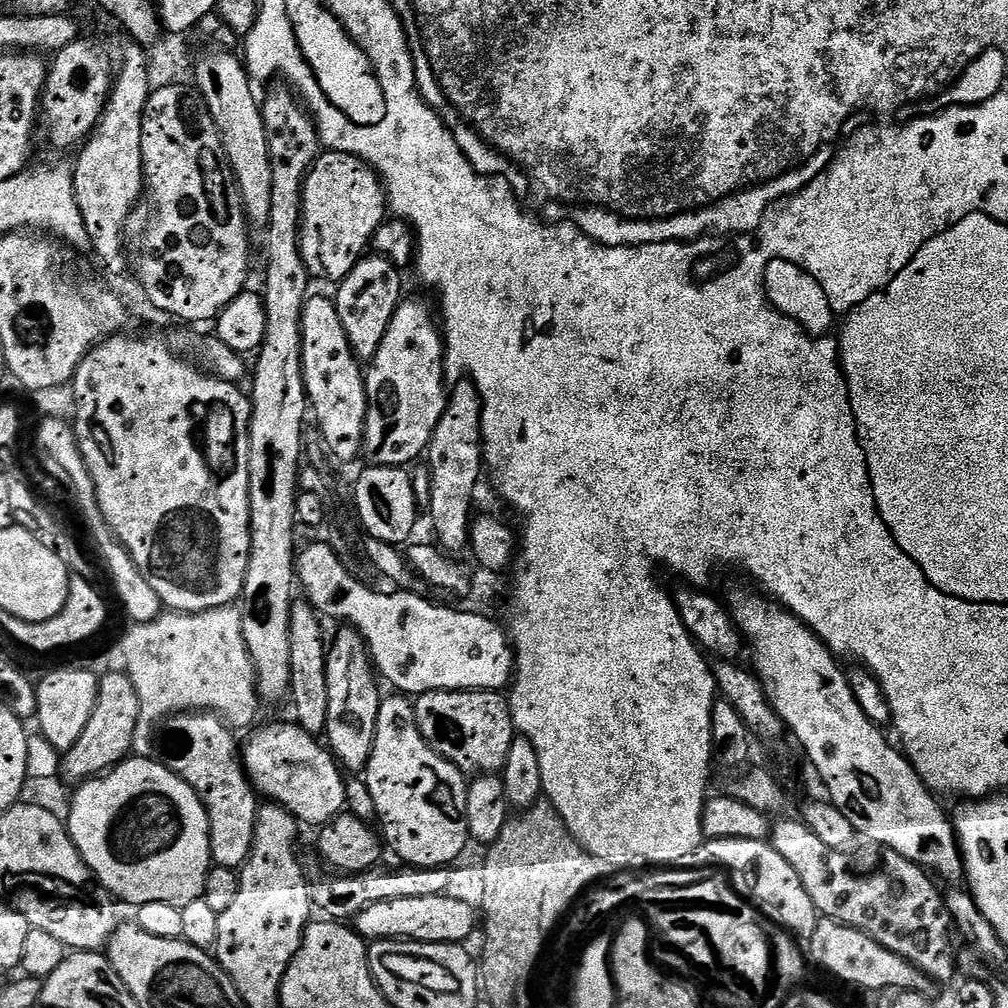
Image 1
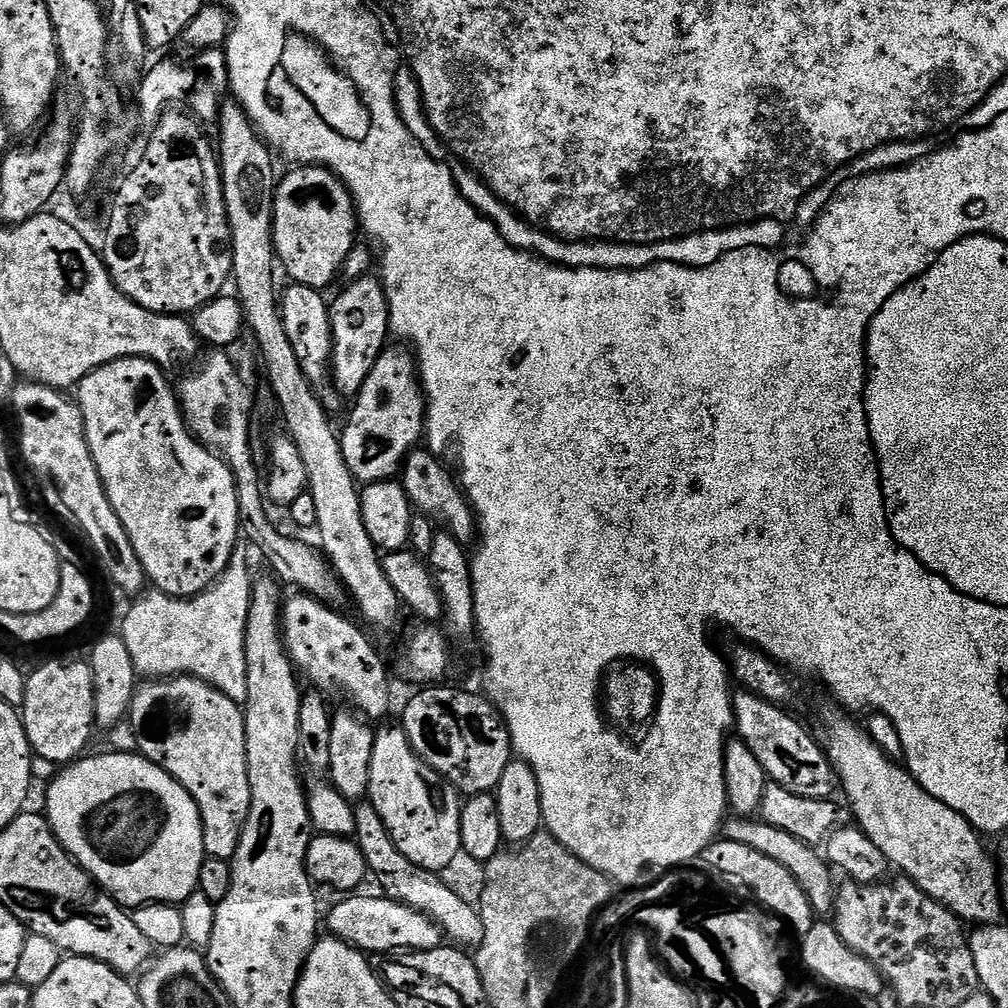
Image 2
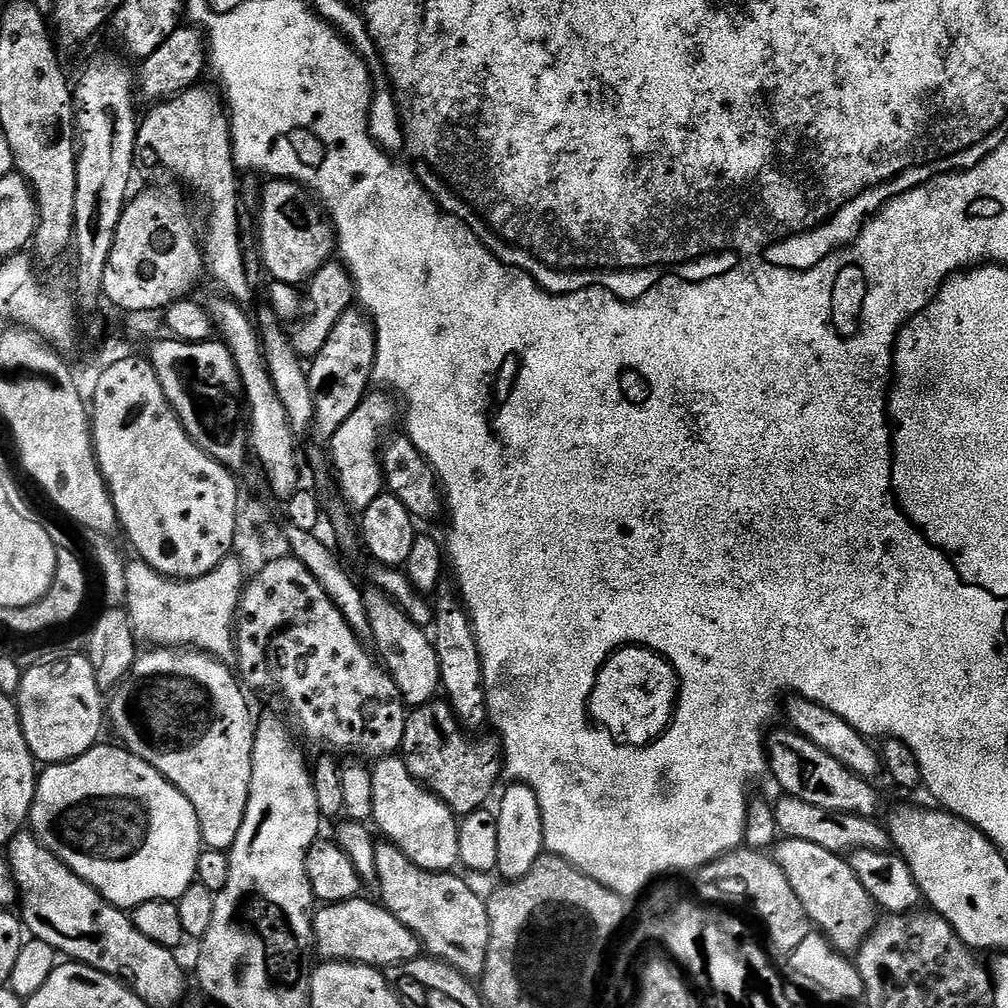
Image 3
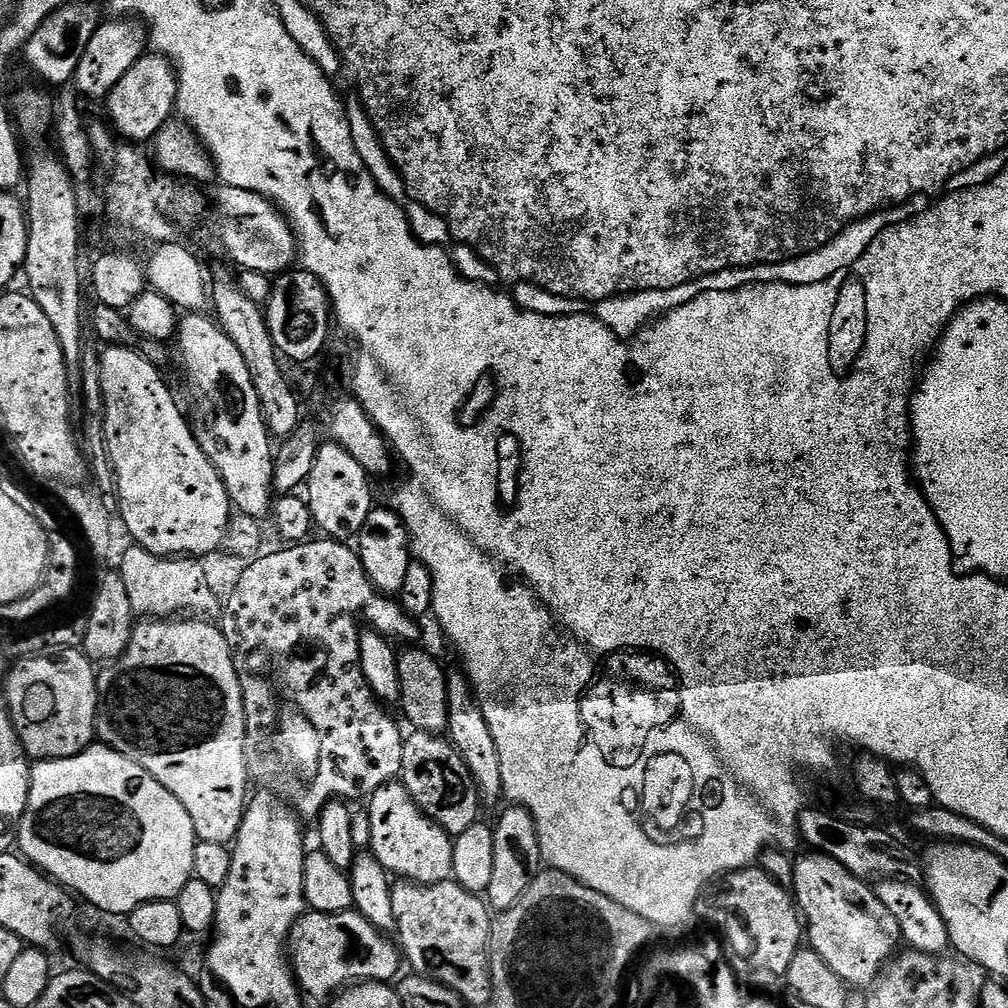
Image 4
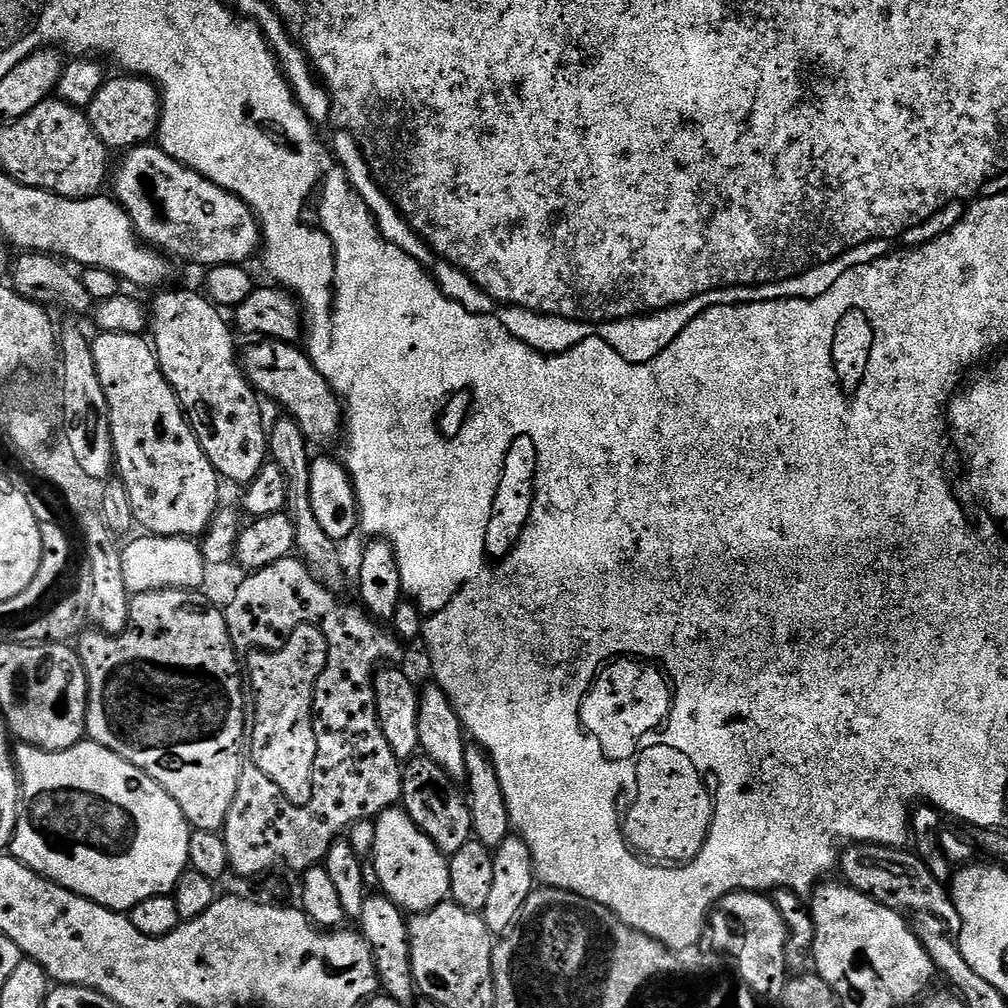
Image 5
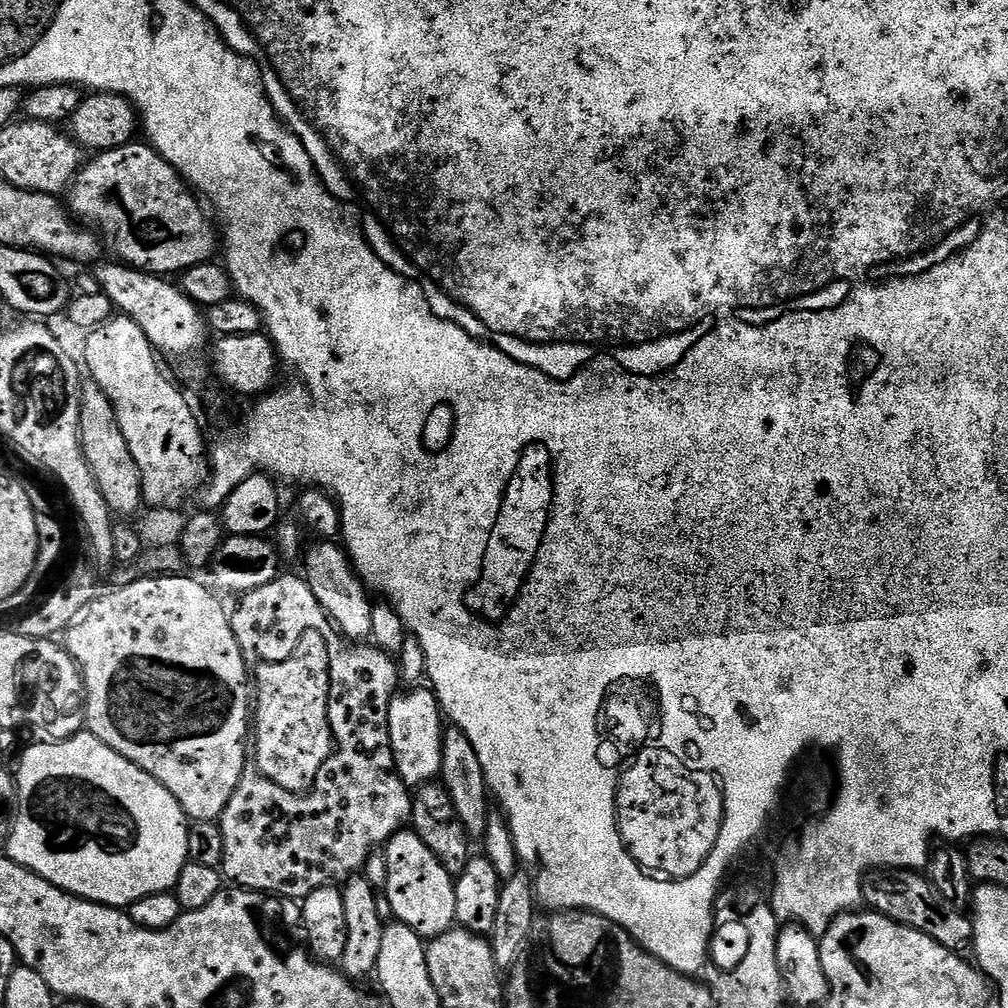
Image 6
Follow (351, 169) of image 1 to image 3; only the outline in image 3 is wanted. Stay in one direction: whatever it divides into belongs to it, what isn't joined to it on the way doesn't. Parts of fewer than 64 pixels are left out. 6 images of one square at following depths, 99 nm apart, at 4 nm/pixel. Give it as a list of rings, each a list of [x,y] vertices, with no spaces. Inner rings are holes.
[[[272,178],[267,183],[263,185],[262,199],[258,204],[260,225],[256,228],[260,235],[260,256],[264,259],[264,268],[272,280],[303,285],[323,264],[333,259],[337,251],[336,233],[317,201],[307,195],[300,196],[302,188],[295,180]]]

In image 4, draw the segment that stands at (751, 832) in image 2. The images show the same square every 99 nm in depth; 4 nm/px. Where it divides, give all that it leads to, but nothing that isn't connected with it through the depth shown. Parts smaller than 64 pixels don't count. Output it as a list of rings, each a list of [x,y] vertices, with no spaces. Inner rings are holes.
[[[815,850],[794,863],[792,892],[806,925],[807,943],[853,989],[875,984],[881,968],[897,955],[902,944],[894,914],[878,902],[875,891],[846,866]]]

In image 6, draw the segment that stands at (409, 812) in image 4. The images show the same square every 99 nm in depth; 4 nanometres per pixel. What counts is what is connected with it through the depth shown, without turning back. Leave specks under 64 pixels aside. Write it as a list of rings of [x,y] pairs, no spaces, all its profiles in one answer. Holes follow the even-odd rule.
[[[401,830],[389,838],[384,852],[384,892],[388,895],[388,904],[399,923],[410,926],[422,938],[441,936],[456,924],[456,910],[454,908],[454,890],[456,881],[454,877],[442,866],[442,862],[418,838],[418,834],[411,830]]]

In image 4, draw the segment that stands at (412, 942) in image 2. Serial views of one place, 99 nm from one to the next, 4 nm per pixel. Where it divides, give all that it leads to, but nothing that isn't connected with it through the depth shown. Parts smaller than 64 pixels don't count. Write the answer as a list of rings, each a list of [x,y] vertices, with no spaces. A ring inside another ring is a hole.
[[[305,911],[292,928],[290,937],[290,963],[301,993],[309,1001],[324,1002],[357,982],[395,981],[401,975],[402,953],[388,939],[385,933],[366,922],[358,911],[338,914]]]

